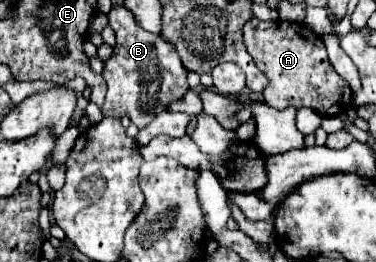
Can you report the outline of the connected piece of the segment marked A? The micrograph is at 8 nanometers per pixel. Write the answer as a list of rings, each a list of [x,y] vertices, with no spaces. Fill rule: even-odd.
[[[250,19],[244,25],[244,45],[246,45],[248,53],[252,55],[256,67],[268,77],[268,85],[262,91],[262,95],[264,95],[264,101],[270,107],[274,107],[274,109],[310,107],[310,109],[318,111],[322,117],[340,115],[340,113],[350,109],[352,91],[350,91],[348,83],[334,71],[320,35],[316,35],[304,23],[292,23],[292,21],[270,21],[270,23],[266,23],[266,21],[260,21],[260,19]]]

